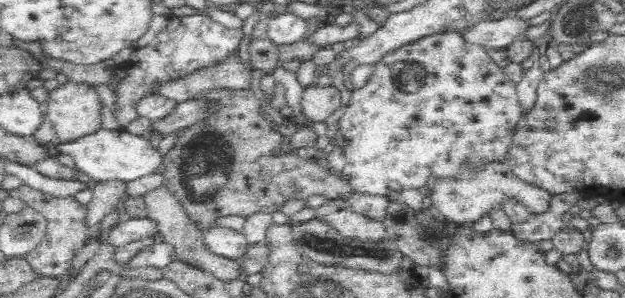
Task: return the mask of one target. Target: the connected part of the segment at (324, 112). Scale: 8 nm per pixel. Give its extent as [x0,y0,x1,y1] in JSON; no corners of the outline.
[301,83,340,121]

